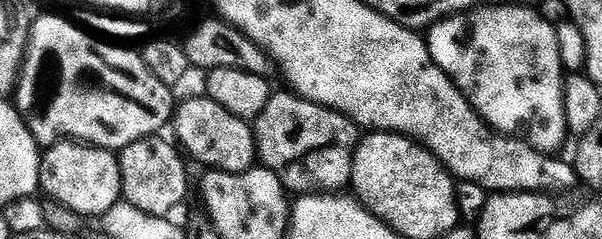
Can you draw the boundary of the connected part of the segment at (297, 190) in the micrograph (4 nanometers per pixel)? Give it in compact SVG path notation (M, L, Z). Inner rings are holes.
M292 92L274 93L267 108L255 119L255 137L260 165L277 174L286 191L304 196L341 192L350 185L359 130L351 119L326 106L308 102Z

